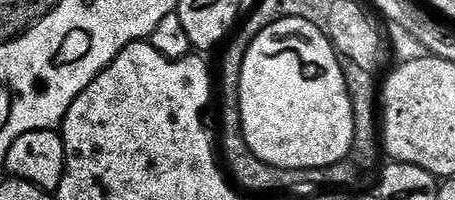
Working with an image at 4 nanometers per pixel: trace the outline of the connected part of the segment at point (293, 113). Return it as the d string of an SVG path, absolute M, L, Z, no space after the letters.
M286 16L281 22L273 22L273 26L265 26L261 34L249 46L245 54L245 62L241 66L241 82L239 83L239 109L241 110L241 122L243 123L243 137L249 142L249 150L257 154L266 164L272 164L278 168L328 168L334 164L342 164L350 157L355 127L353 126L353 106L349 102L349 94L345 86L345 78L341 74L341 66L337 62L335 48L331 45L327 35L313 22L296 16Z

